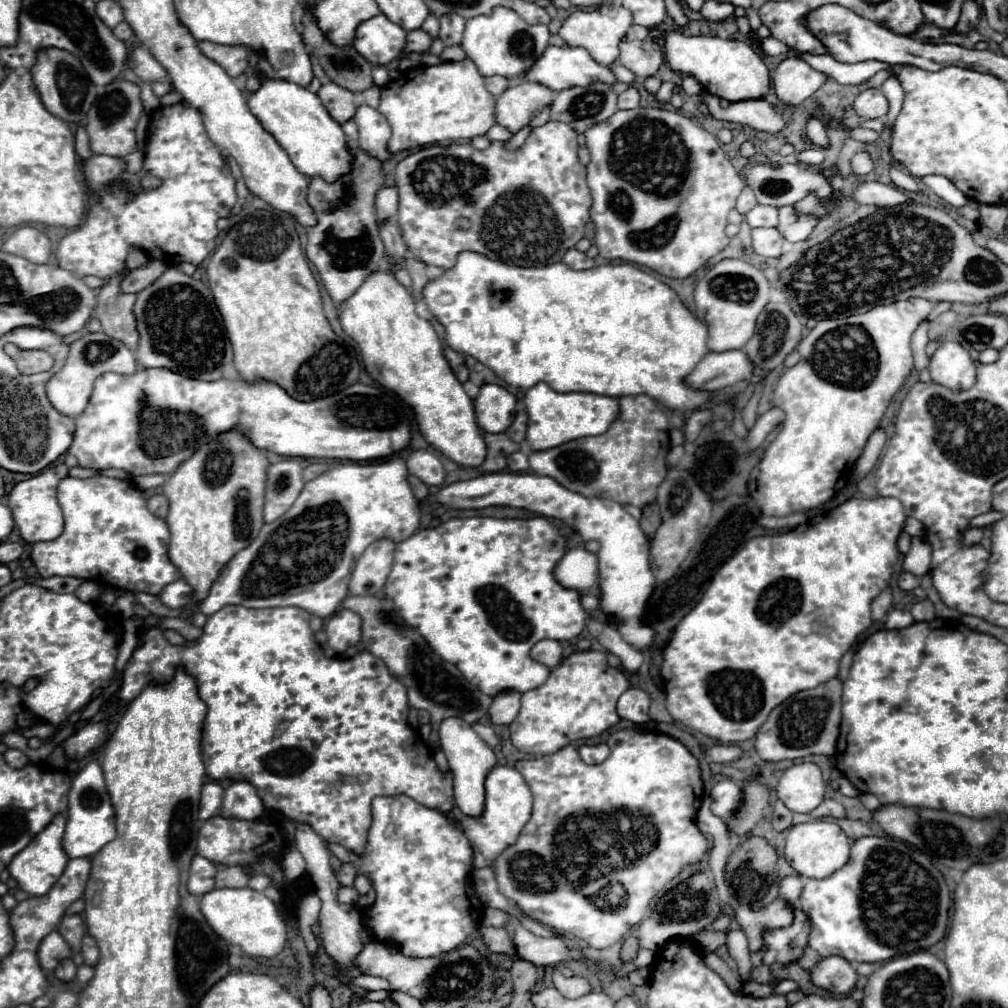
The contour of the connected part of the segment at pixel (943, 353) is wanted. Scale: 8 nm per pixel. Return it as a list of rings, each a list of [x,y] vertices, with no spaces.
[[[943,342],[929,360],[931,380],[951,388],[953,392],[967,390],[975,384],[975,364],[969,352],[959,342]]]

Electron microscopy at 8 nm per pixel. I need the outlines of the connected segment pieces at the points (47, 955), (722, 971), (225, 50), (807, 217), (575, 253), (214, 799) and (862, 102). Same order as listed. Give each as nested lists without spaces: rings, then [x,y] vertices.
[[[51,932],[43,938],[43,942],[39,944],[39,962],[43,970],[53,970],[61,960],[65,960],[65,956],[71,956],[71,948],[67,944],[67,952],[65,952],[65,940],[61,938],[59,932]]]
[[[715,952],[705,954],[705,956],[703,956],[703,962],[705,962],[711,970],[715,970],[715,972],[727,982],[727,986],[729,986],[733,992],[741,994],[741,982],[737,980],[737,976],[731,972],[731,968],[729,968],[729,966],[727,966]]]
[[[197,42],[197,46],[209,60],[217,62],[231,78],[243,74],[245,68],[257,60],[257,56],[251,54],[245,46],[221,46],[213,42]]]
[[[783,206],[779,210],[777,228],[789,242],[807,240],[817,224],[819,224],[819,218],[811,218],[811,214],[799,214],[793,206]]]
[[[571,248],[565,256],[563,256],[563,262],[573,268],[573,270],[587,270],[587,268],[593,268],[595,262],[585,254],[585,252],[579,252],[577,248]]]
[[[207,782],[201,792],[201,808],[199,808],[199,820],[207,820],[217,814],[223,800],[223,788],[217,782]]]
[[[871,88],[871,90],[861,92],[861,94],[855,98],[853,110],[857,112],[857,116],[861,116],[861,118],[865,118],[865,120],[883,118],[883,116],[889,112],[889,102],[887,102],[887,98],[883,96],[881,90]]]

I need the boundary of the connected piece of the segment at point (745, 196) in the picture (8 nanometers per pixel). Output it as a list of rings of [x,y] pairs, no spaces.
[[[745,186],[745,188],[743,188],[743,192],[741,192],[741,194],[739,194],[739,198],[737,198],[737,212],[747,214],[755,204],[757,204],[757,200],[755,200],[753,190]]]

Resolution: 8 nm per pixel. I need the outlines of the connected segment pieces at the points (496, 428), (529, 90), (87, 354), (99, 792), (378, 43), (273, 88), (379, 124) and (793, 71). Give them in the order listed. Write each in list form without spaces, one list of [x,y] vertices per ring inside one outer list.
[[[497,384],[481,386],[475,398],[475,418],[483,432],[505,432],[515,418],[515,396]]]
[[[537,82],[511,84],[495,102],[495,120],[509,132],[529,126],[533,116],[553,102],[553,92]]]
[[[89,332],[77,338],[69,344],[69,356],[65,360],[65,366],[53,374],[47,382],[47,398],[53,404],[55,410],[67,416],[79,416],[89,400],[89,394],[93,390],[93,382],[97,376],[105,372],[117,372],[117,374],[133,374],[137,372],[135,354],[123,346],[123,342],[103,334],[103,332]]]
[[[91,760],[77,772],[73,786],[69,790],[69,810],[67,810],[67,828],[65,828],[65,836],[63,836],[63,848],[69,858],[93,856],[115,836],[117,836],[115,810],[113,810],[113,804],[111,804],[107,788],[105,788],[103,770],[97,760]]]
[[[385,14],[361,22],[355,30],[353,46],[375,66],[387,66],[405,46],[407,32]]]
[[[263,78],[261,88],[249,94],[247,102],[257,120],[275,136],[301,174],[335,182],[339,174],[347,174],[347,170],[351,170],[351,154],[347,154],[345,132],[341,130],[341,124],[327,114],[317,94],[311,94],[307,88],[293,82]]]
[[[361,106],[353,118],[359,128],[359,140],[357,146],[363,146],[367,154],[375,154],[379,162],[387,162],[393,158],[393,154],[387,150],[387,142],[391,138],[391,128],[387,126],[387,120],[369,106]]]
[[[791,56],[777,66],[773,76],[773,88],[783,106],[799,106],[817,88],[821,88],[825,80],[827,76],[823,72],[813,70],[797,56]]]

